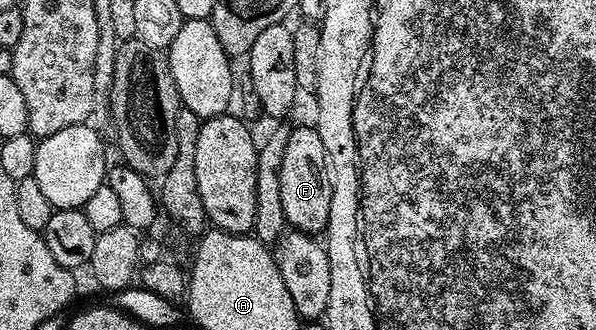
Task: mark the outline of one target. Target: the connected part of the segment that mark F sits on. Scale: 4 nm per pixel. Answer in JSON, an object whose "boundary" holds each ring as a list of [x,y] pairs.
{"boundary":[[[294,126],[284,148],[284,164],[280,164],[280,204],[284,204],[284,216],[295,231],[318,236],[330,222],[330,192],[332,178],[328,173],[328,159],[324,140],[317,129],[310,126]]]}

